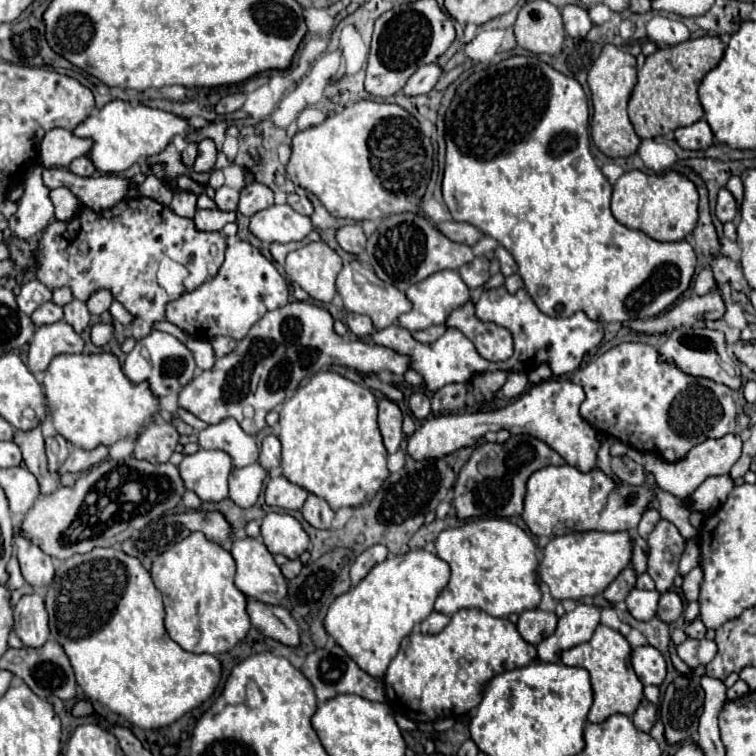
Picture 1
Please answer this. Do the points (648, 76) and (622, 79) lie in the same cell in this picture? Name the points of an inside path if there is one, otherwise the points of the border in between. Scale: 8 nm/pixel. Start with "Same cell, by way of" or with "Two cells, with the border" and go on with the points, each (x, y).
Two cells, with the border (638, 71), (638, 78), (628, 103), (628, 115), (631, 124), (635, 129), (635, 134), (637, 134), (637, 136), (639, 136), (639, 138), (642, 139)

